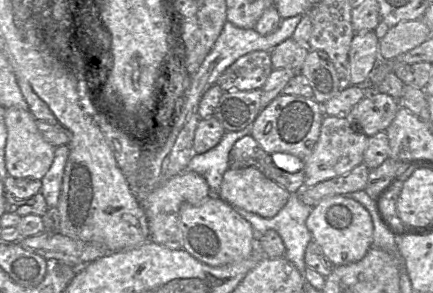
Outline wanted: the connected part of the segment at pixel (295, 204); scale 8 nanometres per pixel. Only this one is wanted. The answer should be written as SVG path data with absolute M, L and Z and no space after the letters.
M292 193L285 206L272 218L263 218L242 208L234 209L251 224L255 243L267 230L278 232L285 246L284 257L292 262L304 277L307 268L305 251L309 242L313 240L306 220L313 207L301 202L298 193Z

